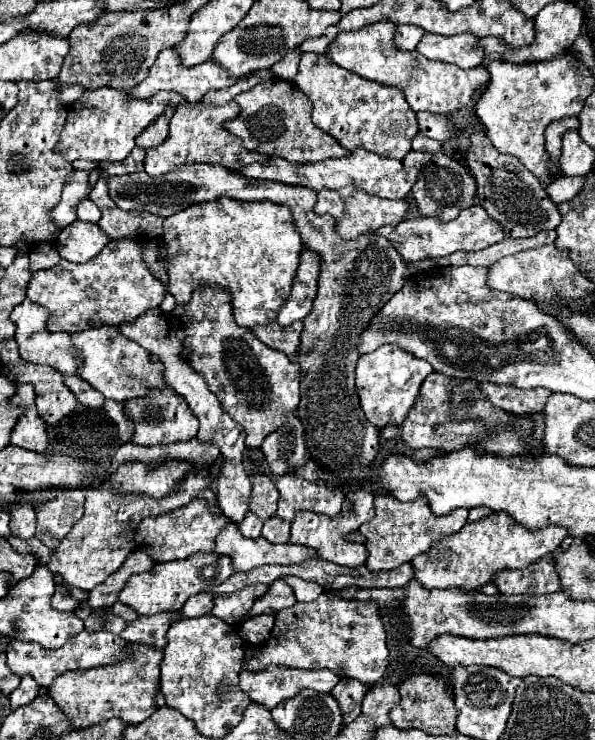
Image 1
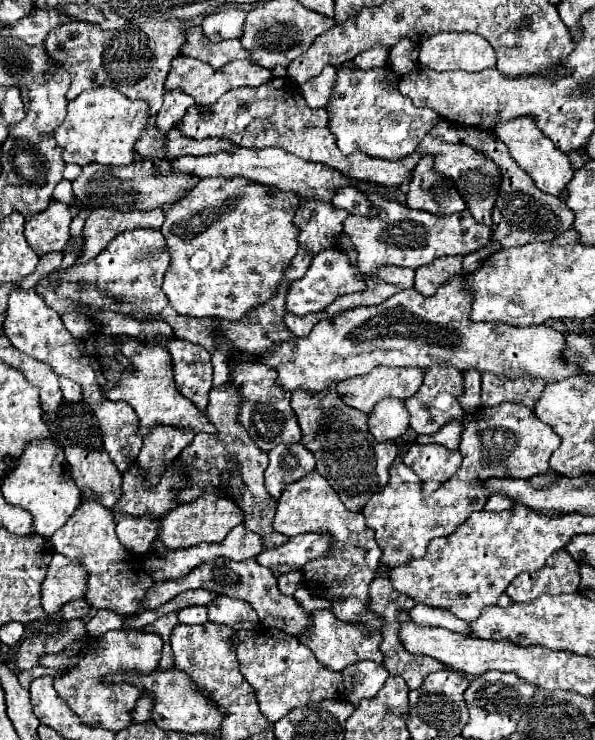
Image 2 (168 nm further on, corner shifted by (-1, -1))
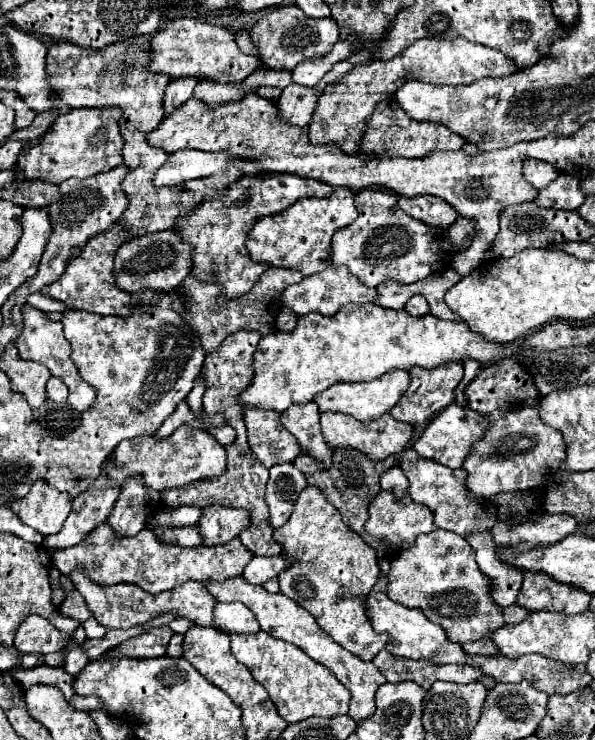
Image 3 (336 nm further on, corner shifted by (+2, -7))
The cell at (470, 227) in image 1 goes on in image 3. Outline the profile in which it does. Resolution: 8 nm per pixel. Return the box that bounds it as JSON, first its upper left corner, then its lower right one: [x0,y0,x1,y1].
[332,190,456,288]

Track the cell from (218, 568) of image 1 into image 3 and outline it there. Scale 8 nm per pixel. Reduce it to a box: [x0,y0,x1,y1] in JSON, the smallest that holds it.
[202,576,386,720]

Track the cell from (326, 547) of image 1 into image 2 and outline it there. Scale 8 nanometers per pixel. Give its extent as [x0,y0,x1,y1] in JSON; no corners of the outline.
[255,534,331,568]

